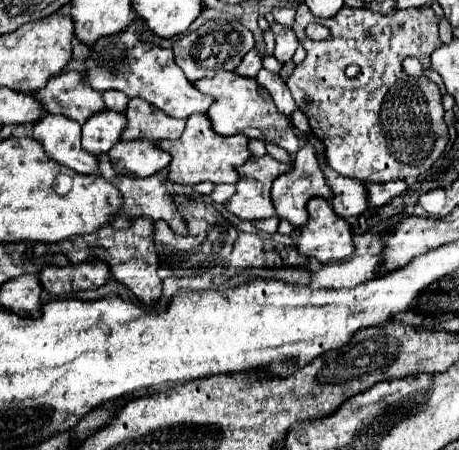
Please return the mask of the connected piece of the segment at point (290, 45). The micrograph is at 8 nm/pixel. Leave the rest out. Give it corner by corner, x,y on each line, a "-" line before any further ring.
271,23
269,29
273,31
275,35
275,49
273,49
273,57
279,59
281,63
287,63
291,61
299,41
295,39
295,33
291,31
291,27
285,27
285,25
279,25
279,23

